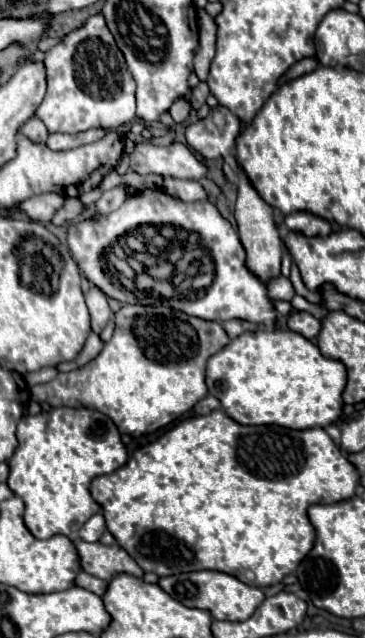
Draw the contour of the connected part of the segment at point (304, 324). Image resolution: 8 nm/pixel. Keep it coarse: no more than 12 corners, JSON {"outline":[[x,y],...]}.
{"outline":[[296,309],[288,315],[288,327],[306,339],[320,333],[320,321]]}

